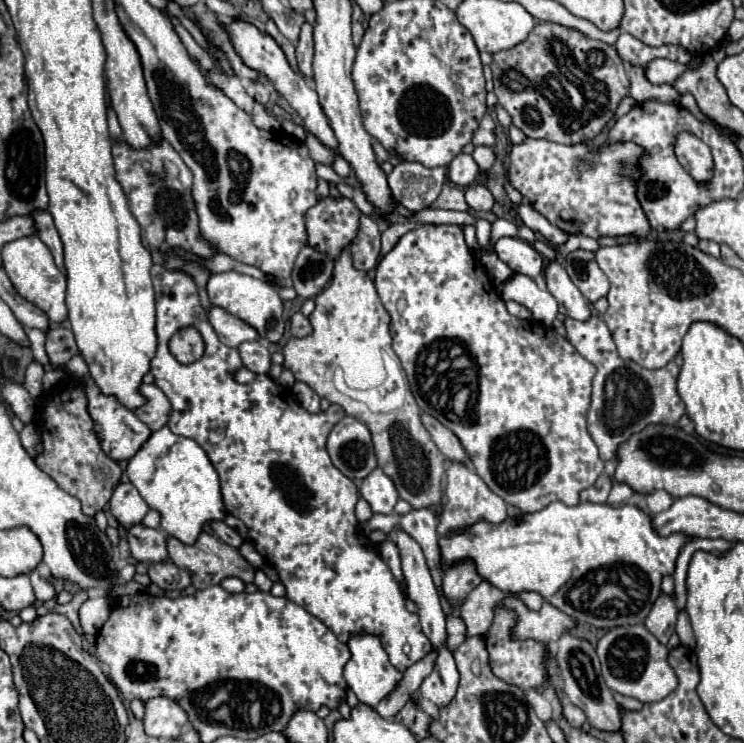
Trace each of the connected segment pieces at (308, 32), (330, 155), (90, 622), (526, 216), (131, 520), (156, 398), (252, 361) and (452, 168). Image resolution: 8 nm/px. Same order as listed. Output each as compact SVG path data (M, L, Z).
M304 23L300 31L300 39L296 45L296 59L298 67L304 73L304 77L312 77L312 57L314 57L314 39L312 39L312 25Z
M308 133L308 137L306 137L306 147L310 149L310 157L314 159L314 163L322 163L322 165L334 163L336 153L330 147L326 147L324 143L320 143L312 133Z
M96 597L96 599L88 599L82 607L80 607L80 623L82 623L82 631L86 635L96 635L102 627L102 623L106 623L106 619L110 617L110 599L108 597Z
M514 205L514 207L516 207L516 213L522 217L524 225L530 227L532 231L540 233L544 239L548 239L548 241L552 241L552 243L564 243L564 241L568 239L568 235L566 235L562 229L554 227L546 217L542 217L542 215L540 215L538 211L534 211L530 205Z
M120 483L114 489L110 497L110 513L124 529L138 525L144 519L146 511L148 511L148 505L132 483Z
M142 385L140 391L142 391L142 395L148 397L148 403L142 405L140 409L136 409L134 413L152 431L162 429L168 423L168 419L170 419L170 401L166 399L164 391L158 389L156 385Z
M246 341L238 347L242 363L246 369L250 369L252 373L268 373L270 369L270 353L264 345L260 345L258 341Z
M456 155L454 161L448 165L448 179L458 185L458 187L468 187L470 183L476 181L476 175L478 175L478 165L474 163L472 155Z

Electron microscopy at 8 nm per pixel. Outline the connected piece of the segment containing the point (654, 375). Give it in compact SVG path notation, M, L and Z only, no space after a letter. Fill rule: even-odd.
M592 315L588 321L566 317L564 325L568 331L568 341L584 359L594 363L596 367L592 381L592 405L588 409L588 433L598 445L600 457L604 461L614 461L618 443L630 439L634 431L642 431L642 427L648 427L650 423L676 425L678 419L686 413L684 403L676 393L676 379L680 369L674 361L656 371L644 369L634 361L624 361L616 351L606 323L596 315Z

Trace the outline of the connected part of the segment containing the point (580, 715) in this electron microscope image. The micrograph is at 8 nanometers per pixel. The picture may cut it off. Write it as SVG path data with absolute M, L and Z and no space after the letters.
M570 701L564 703L564 713L562 713L562 717L564 717L572 727L580 727L580 725L586 721L584 711L578 709L578 707L574 707Z

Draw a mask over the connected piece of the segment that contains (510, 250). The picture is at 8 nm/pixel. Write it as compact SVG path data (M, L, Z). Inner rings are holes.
M502 237L494 245L498 257L514 271L528 275L530 279L536 279L544 271L542 255L526 241L514 239L514 237Z

